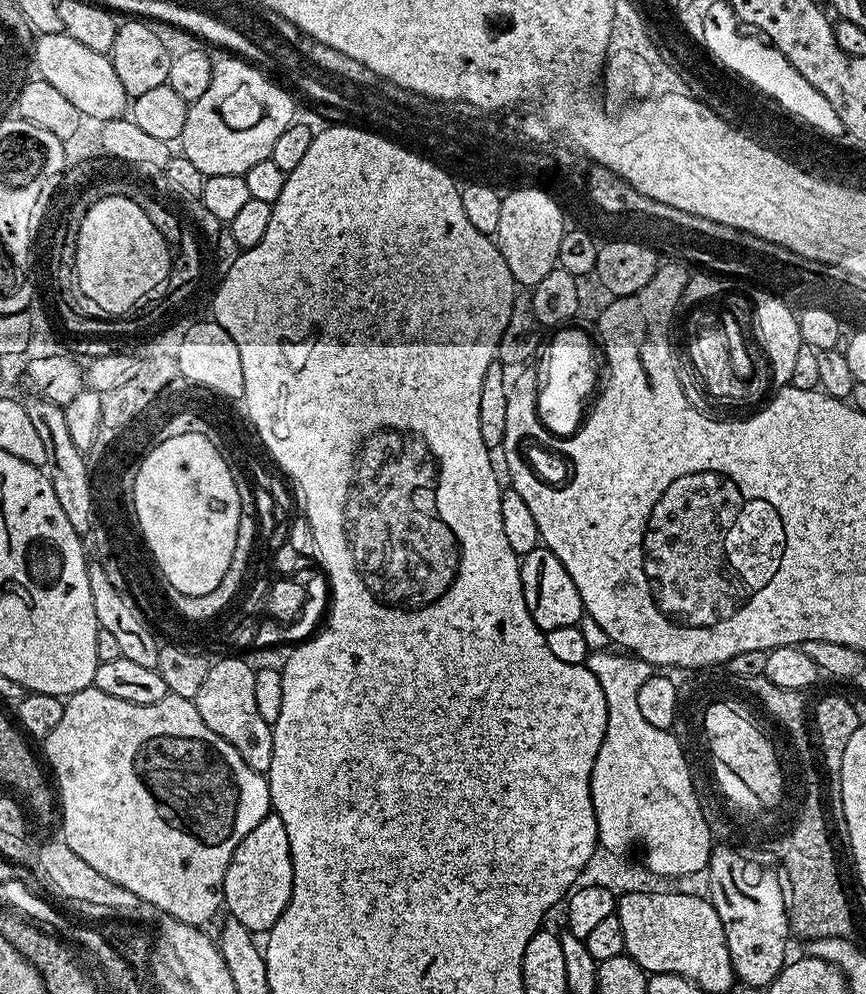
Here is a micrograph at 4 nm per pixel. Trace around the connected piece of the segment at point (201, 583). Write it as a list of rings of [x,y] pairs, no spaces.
[[[182,434],[179,438],[162,442],[160,448],[152,451],[152,456],[147,456],[143,466],[142,474],[138,476],[137,483],[137,505],[138,511],[142,514],[143,529],[150,540],[151,548],[158,554],[160,565],[168,574],[168,581],[175,583],[178,590],[195,592],[197,597],[210,594],[227,574],[231,567],[231,560],[234,558],[236,543],[238,542],[238,486],[234,486],[233,467],[225,467],[224,462],[218,462],[216,448],[210,447],[208,440],[200,439],[199,434]]]

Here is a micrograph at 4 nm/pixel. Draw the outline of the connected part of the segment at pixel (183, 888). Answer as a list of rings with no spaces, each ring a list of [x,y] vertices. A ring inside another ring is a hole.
[[[94,686],[84,688],[64,700],[62,718],[58,721],[58,726],[50,730],[42,747],[48,755],[47,767],[50,772],[52,767],[51,775],[54,780],[56,775],[56,780],[60,783],[58,804],[59,807],[60,804],[64,807],[62,839],[70,850],[74,850],[74,854],[78,854],[78,858],[82,858],[82,862],[94,866],[98,874],[106,874],[110,882],[118,882],[118,886],[130,890],[130,894],[144,901],[145,905],[152,907],[153,904],[158,911],[164,912],[160,914],[173,920],[204,926],[216,911],[221,911],[224,875],[230,866],[234,850],[238,850],[242,838],[246,838],[246,834],[250,834],[250,830],[254,830],[254,826],[258,826],[258,822],[262,822],[262,818],[266,818],[272,812],[272,799],[267,775],[250,770],[250,766],[242,762],[242,754],[238,754],[238,750],[234,750],[234,746],[226,742],[226,738],[218,738],[218,734],[214,734],[214,730],[210,730],[210,726],[202,722],[202,714],[198,714],[195,700],[169,694],[166,698],[162,698],[162,702],[154,702],[150,706],[138,706],[134,702],[122,702],[122,698],[110,698],[110,694],[102,694],[102,690]]]

